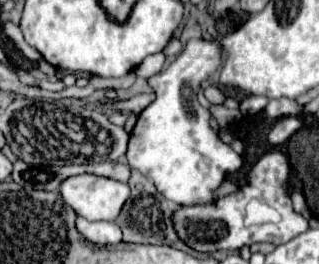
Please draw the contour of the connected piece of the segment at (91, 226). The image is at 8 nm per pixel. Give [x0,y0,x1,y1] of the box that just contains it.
[77,217,121,245]

